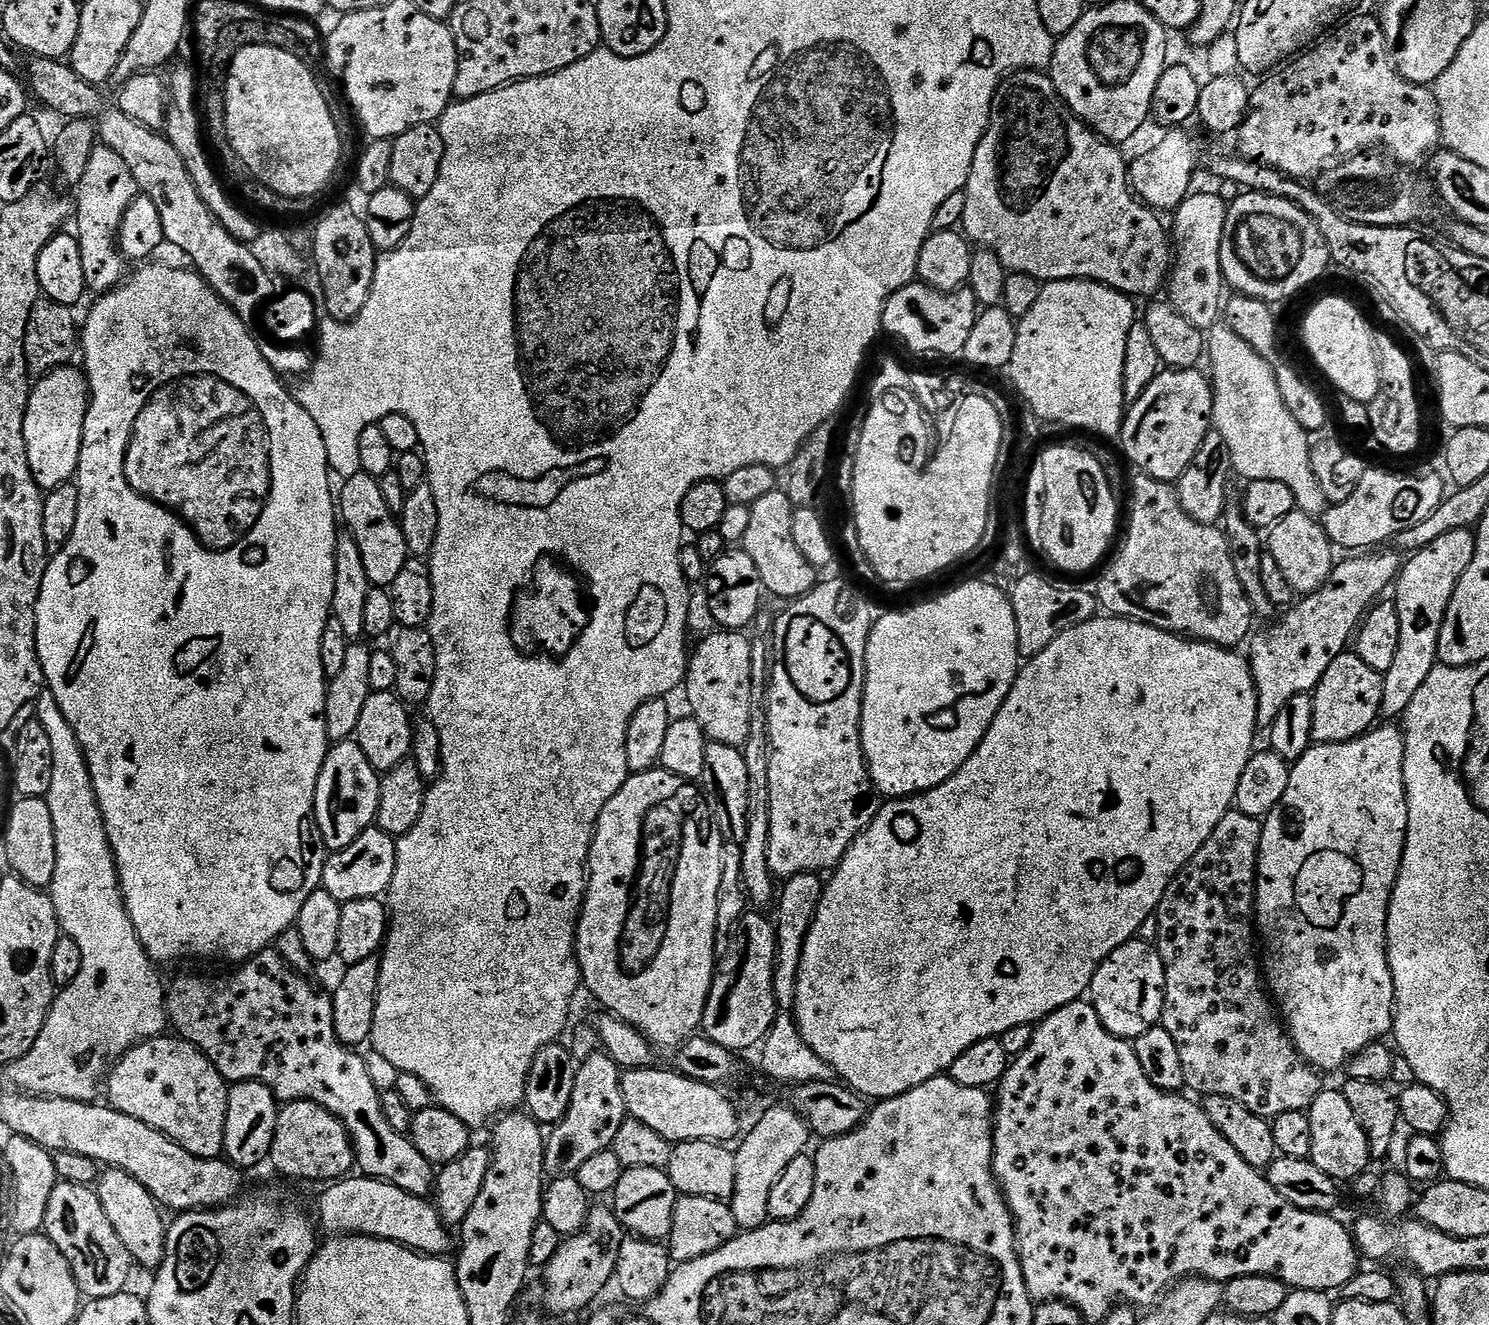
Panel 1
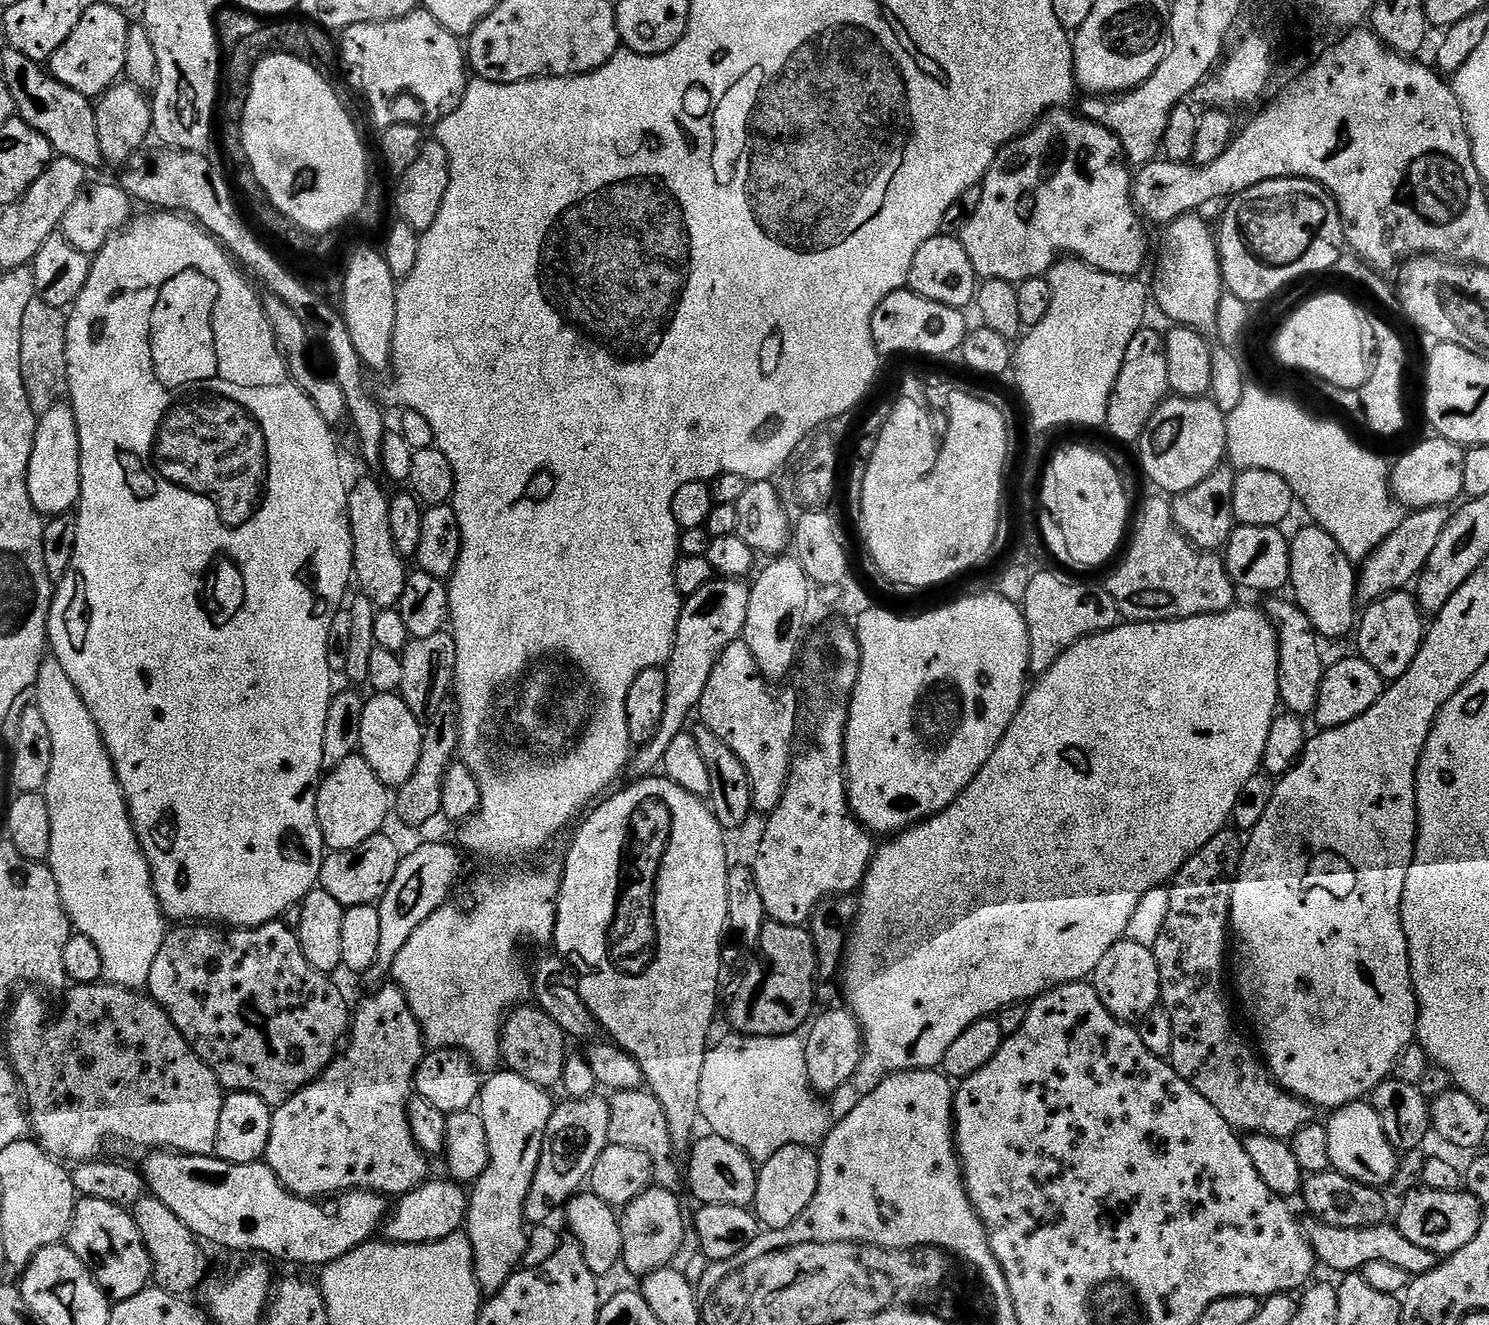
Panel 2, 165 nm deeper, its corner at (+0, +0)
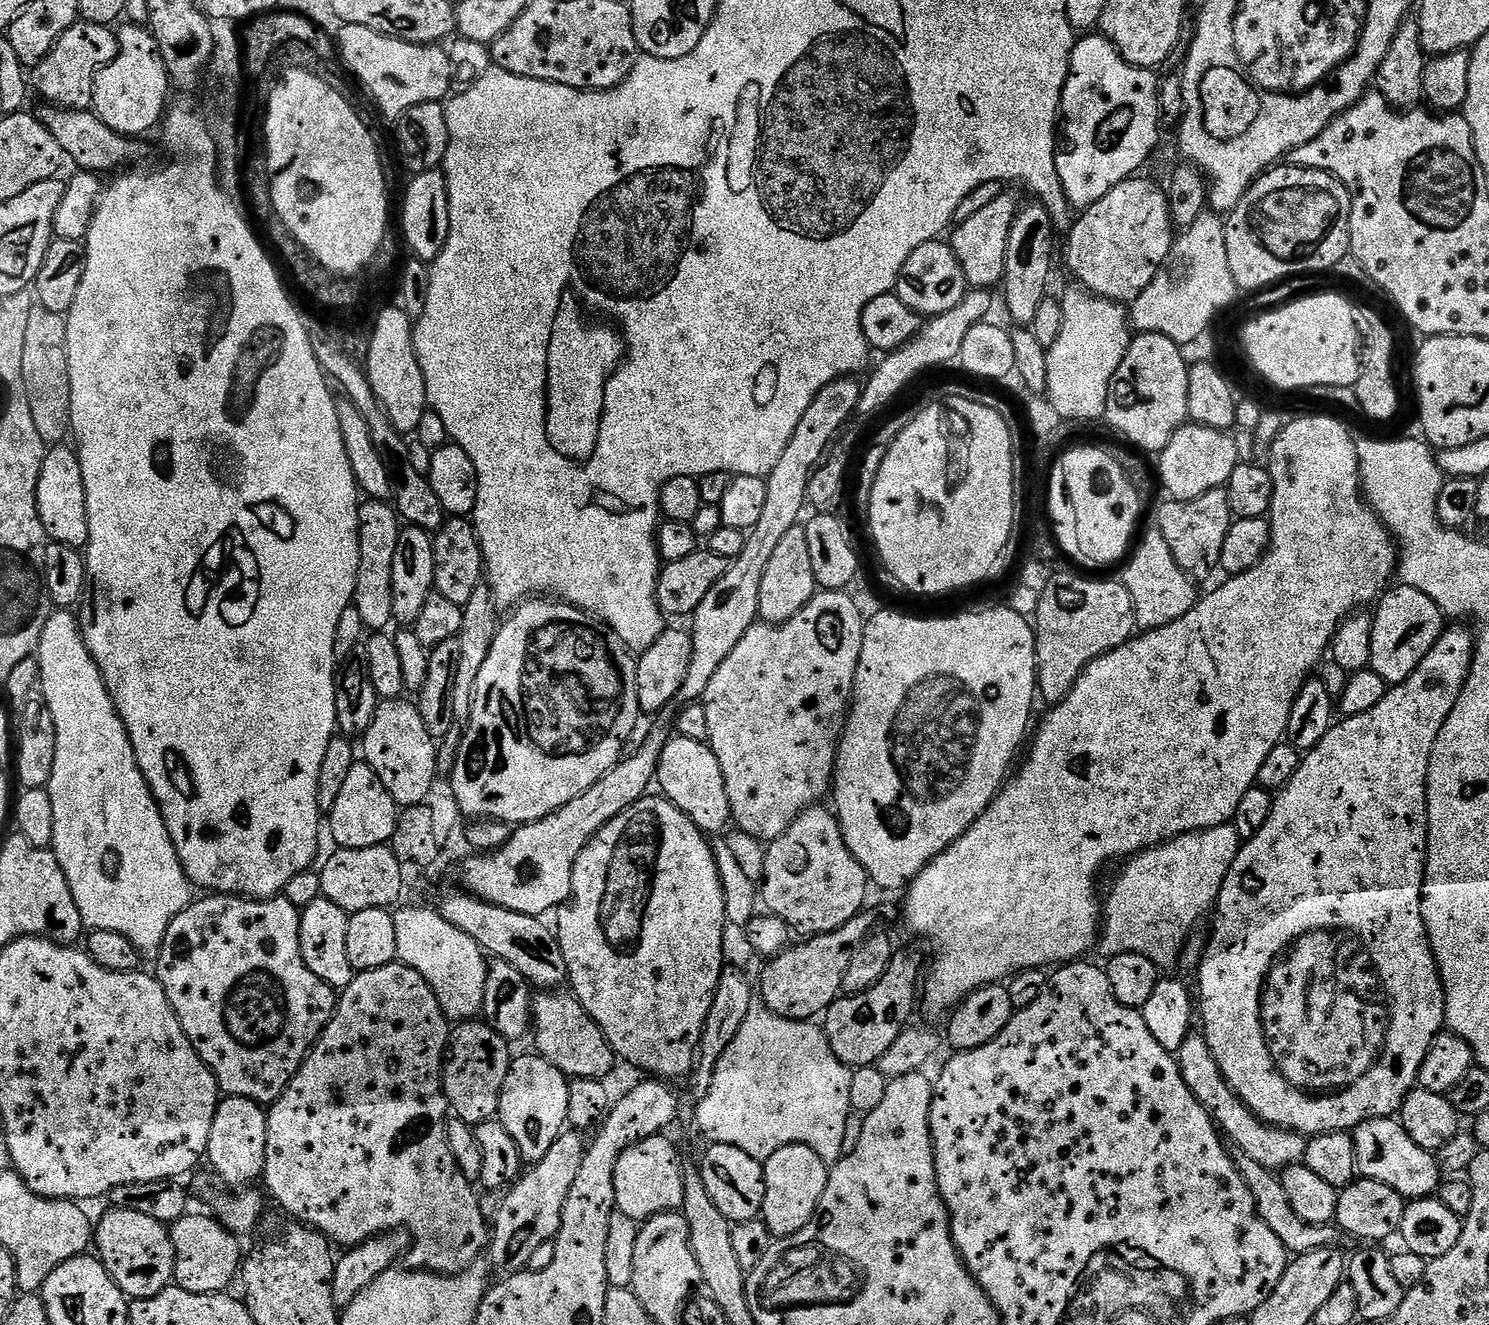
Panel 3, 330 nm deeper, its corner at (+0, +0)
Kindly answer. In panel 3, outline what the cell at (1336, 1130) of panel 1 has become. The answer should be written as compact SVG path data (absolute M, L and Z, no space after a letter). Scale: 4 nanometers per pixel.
M1399 1119L1371 1120L1358 1125L1351 1133L1356 1155L1356 1170L1363 1179L1390 1186L1405 1201L1431 1197L1442 1183L1437 1157L1428 1152L1400 1125Z

